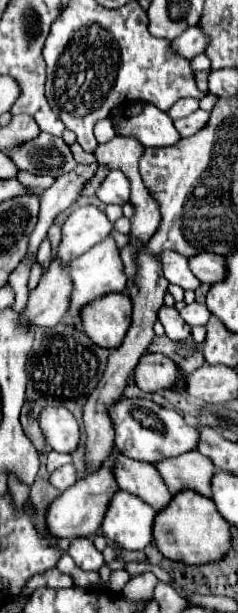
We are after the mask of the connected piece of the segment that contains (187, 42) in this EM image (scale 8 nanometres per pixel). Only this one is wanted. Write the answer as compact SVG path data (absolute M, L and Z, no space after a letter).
M190 27L186 33L182 33L182 37L176 37L170 43L170 49L174 49L174 53L178 53L180 57L192 59L194 55L200 55L206 49L206 35L202 33L200 27Z

